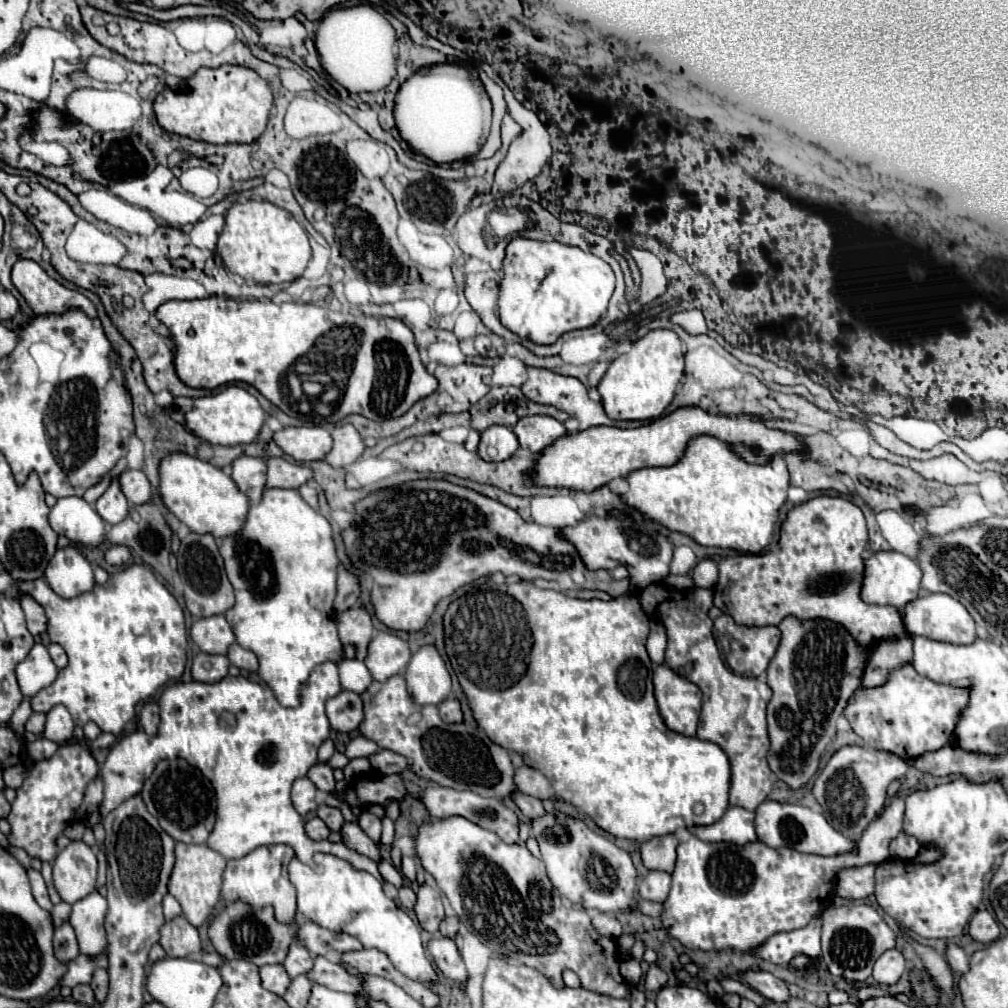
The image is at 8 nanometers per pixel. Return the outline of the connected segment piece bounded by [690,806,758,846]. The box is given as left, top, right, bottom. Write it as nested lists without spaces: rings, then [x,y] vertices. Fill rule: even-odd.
[[[730,806],[726,814],[712,826],[694,826],[690,832],[704,842],[734,842],[736,846],[746,846],[746,842],[756,842],[754,812]]]

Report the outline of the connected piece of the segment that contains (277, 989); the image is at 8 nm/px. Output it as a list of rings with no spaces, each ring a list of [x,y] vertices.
[[[272,964],[272,966],[262,966],[260,968],[260,980],[262,980],[262,986],[278,996],[284,996],[288,984],[290,984],[290,978],[284,970],[284,966],[280,964]]]

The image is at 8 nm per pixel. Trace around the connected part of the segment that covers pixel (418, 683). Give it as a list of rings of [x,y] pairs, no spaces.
[[[422,646],[406,668],[408,692],[418,704],[440,704],[452,690],[450,672],[436,646]]]

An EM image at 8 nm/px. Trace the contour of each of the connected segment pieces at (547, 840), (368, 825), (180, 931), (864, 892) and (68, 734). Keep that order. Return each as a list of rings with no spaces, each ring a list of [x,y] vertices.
[[[546,812],[542,818],[534,818],[530,826],[532,836],[540,844],[548,878],[562,896],[574,904],[602,912],[620,912],[636,906],[636,868],[628,852],[592,832],[582,820],[566,816],[564,812]]]
[[[362,812],[362,816],[358,818],[358,826],[376,842],[380,844],[380,832],[382,832],[382,822],[378,816],[370,814],[370,812]]]
[[[176,916],[162,926],[158,944],[164,948],[164,952],[170,958],[190,956],[190,954],[200,952],[202,948],[198,930],[184,916]]]
[[[874,866],[846,868],[836,876],[836,896],[846,900],[864,900],[874,892]]]
[[[58,704],[58,706],[54,706],[46,714],[44,738],[54,740],[58,744],[64,744],[64,742],[70,742],[72,740],[72,730],[74,730],[74,722],[72,722],[72,716],[68,714],[66,706]]]

